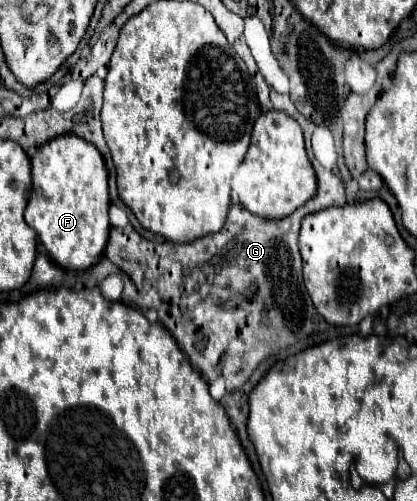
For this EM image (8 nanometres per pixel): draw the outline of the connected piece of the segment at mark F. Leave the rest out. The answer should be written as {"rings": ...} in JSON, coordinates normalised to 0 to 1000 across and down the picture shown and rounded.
{"rings":[[[141,269],[74,313],[74,393],[60,441],[84,457],[122,517],[151,537],[204,541],[247,509],[261,453],[257,337],[228,289],[185,269]]]}

